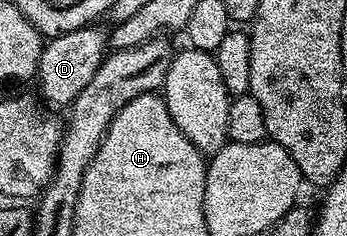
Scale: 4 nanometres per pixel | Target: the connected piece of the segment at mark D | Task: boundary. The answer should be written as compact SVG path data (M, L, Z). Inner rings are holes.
M88 24L80 30L56 34L46 39L39 61L37 83L39 82L39 90L49 105L70 107L81 88L93 80L93 72L97 72L109 50L108 35L102 34L97 27L98 25Z

